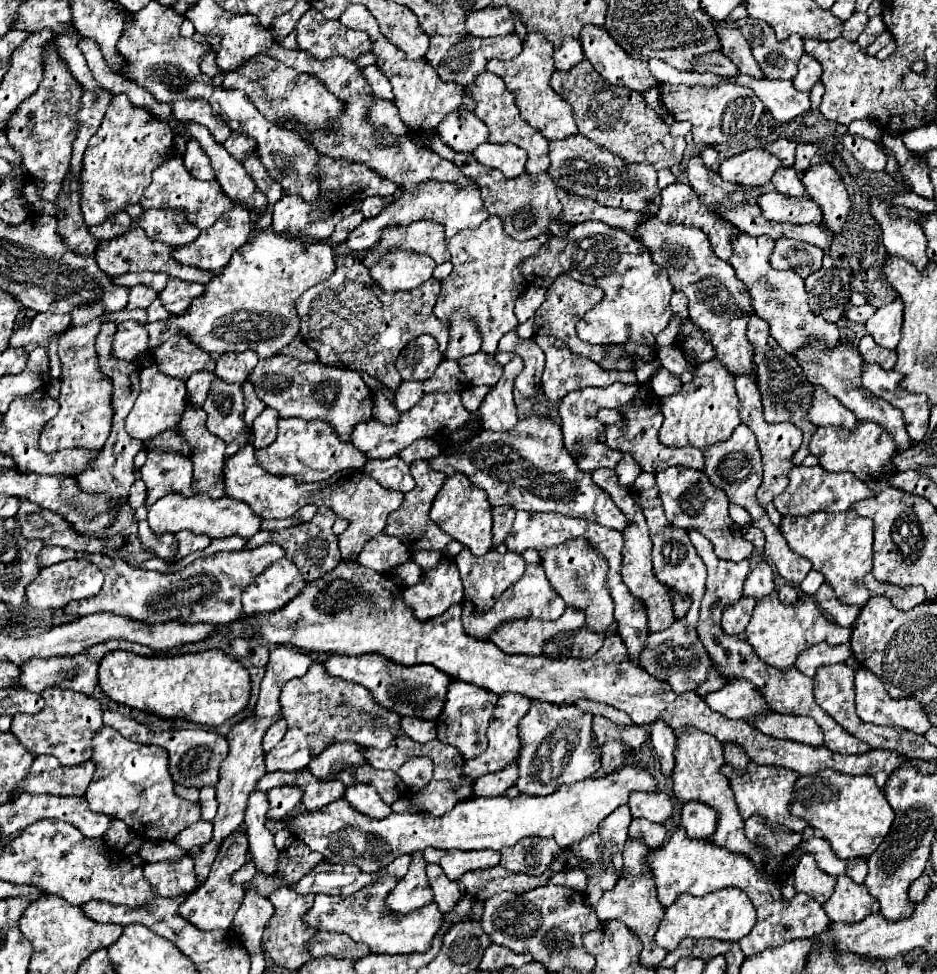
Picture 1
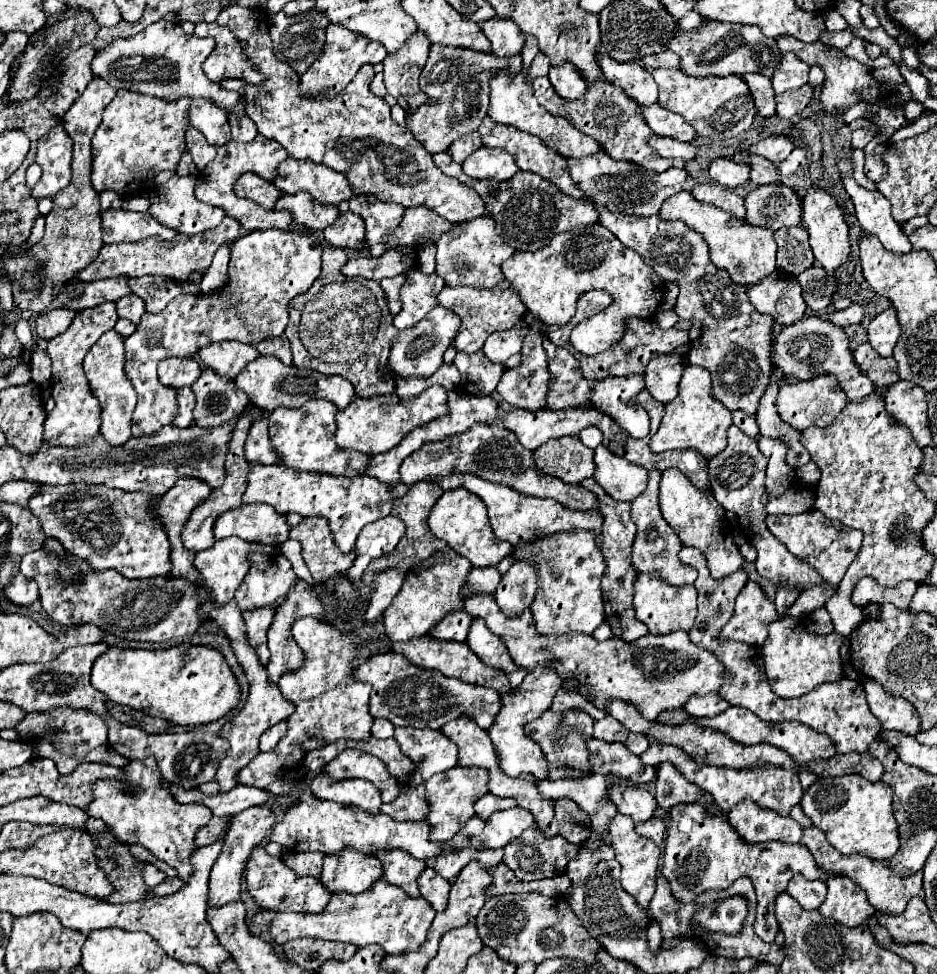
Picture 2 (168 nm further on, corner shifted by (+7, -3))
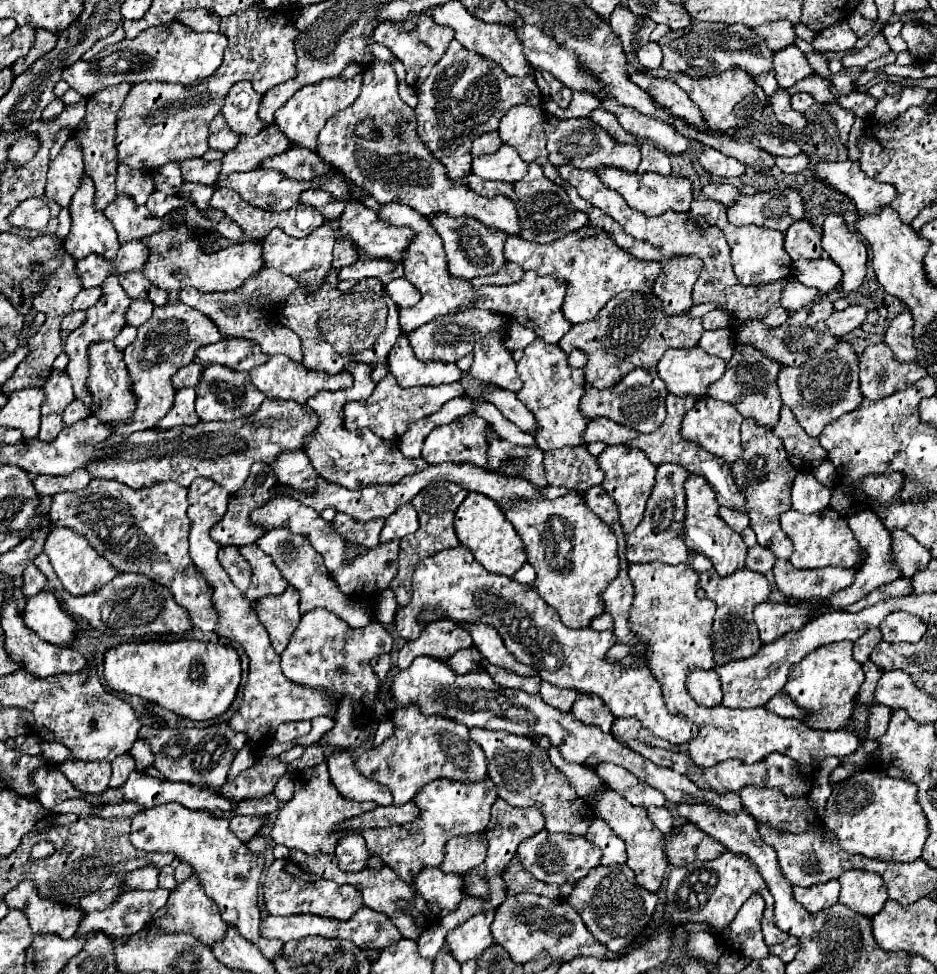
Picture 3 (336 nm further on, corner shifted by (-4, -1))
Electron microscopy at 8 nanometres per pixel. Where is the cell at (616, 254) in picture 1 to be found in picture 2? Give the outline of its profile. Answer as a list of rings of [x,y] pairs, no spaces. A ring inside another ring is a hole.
[[[603,225],[557,233],[545,249],[534,252],[516,251],[503,265],[503,275],[519,291],[525,307],[547,325],[565,325],[571,321],[577,297],[589,289],[603,289],[615,301],[601,315],[581,321],[571,333],[571,345],[583,355],[597,355],[615,345],[625,333],[623,319],[651,317],[663,299],[663,281],[657,273],[637,255],[625,247]],[[513,277],[513,279],[511,279]],[[557,283],[557,285],[555,285]],[[557,287],[557,291],[555,291]]]

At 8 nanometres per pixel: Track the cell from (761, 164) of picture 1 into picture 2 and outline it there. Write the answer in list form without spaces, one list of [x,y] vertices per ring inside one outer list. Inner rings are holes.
[[[729,157],[713,159],[709,165],[709,175],[713,181],[717,181],[723,187],[739,187],[749,181],[749,167],[739,165]]]

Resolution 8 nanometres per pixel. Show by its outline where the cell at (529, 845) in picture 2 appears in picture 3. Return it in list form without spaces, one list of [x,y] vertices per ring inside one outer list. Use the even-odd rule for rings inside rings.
[[[546,829],[524,839],[524,843],[520,843],[516,857],[520,861],[520,865],[538,881],[544,883],[556,883],[556,885],[564,885],[564,883],[576,883],[578,879],[582,879],[592,867],[600,865],[600,849],[586,841],[584,837],[576,837],[576,835],[568,835],[568,833],[548,833]]]

